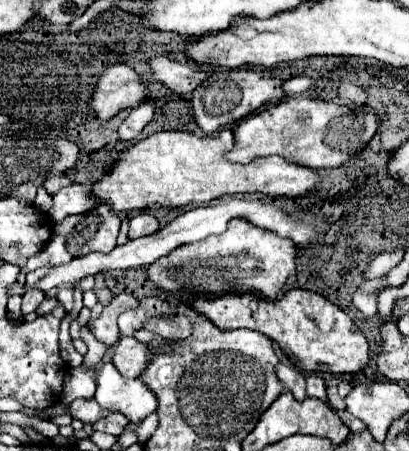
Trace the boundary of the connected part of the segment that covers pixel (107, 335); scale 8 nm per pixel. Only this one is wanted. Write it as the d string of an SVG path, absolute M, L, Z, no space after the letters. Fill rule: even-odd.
M120 293L116 295L102 311L102 315L98 319L94 319L90 323L90 329L94 333L94 337L98 341L102 341L104 345L112 347L118 339L120 339L120 329L116 325L116 319L120 313L124 313L126 309L130 307L136 307L136 297L132 295L126 295L126 293Z

